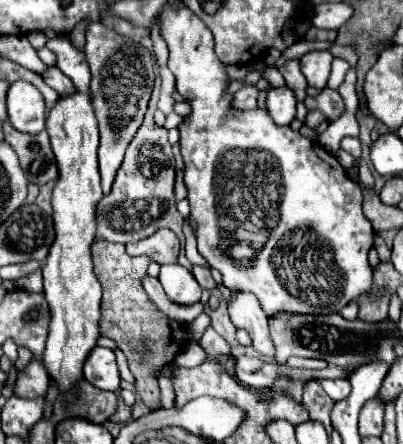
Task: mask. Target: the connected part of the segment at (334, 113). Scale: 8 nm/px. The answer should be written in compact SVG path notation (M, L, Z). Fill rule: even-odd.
M325 87L319 95L315 97L307 97L305 99L305 107L307 111L321 111L327 119L327 123L333 123L337 117L341 117L345 113L345 103L343 97L339 95L339 91Z

